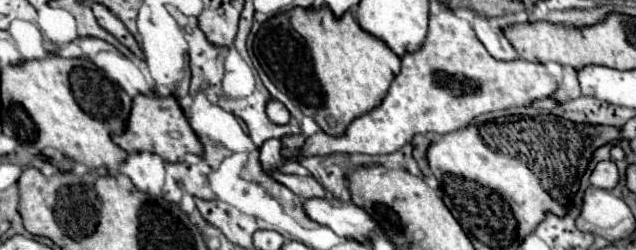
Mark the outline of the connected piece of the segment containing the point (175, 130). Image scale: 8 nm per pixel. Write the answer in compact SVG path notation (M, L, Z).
M137 96L133 98L131 108L131 122L127 124L127 130L121 136L115 136L113 142L121 146L125 152L151 152L159 154L165 162L177 162L177 158L185 154L203 154L203 144L197 138L197 134L191 130L187 118L183 116L179 104L175 98L163 98L163 96Z

